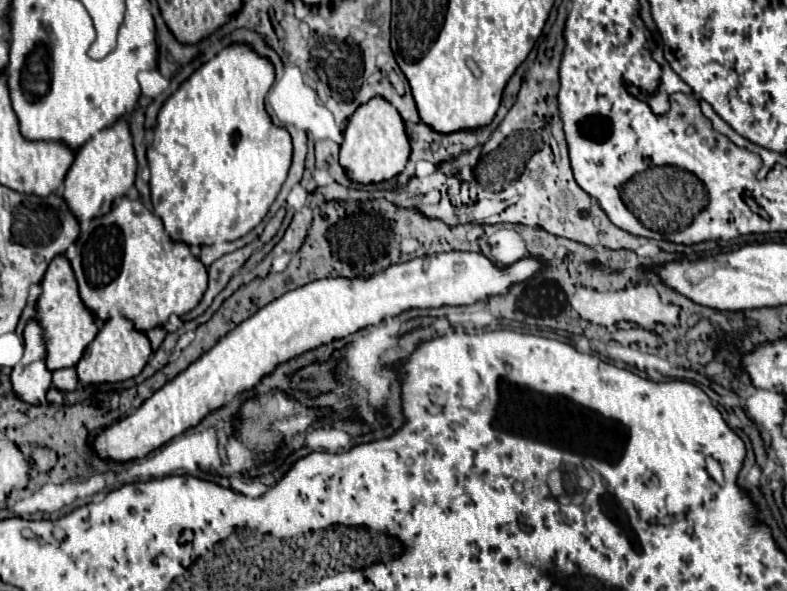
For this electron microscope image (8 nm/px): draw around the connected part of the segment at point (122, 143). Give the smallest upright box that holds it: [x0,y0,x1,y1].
[64,116,136,220]

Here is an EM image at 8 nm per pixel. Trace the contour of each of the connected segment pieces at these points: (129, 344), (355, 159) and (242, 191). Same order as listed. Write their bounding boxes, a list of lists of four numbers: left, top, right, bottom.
[[76,318,152,384],[340,96,410,184],[146,42,292,246]]

